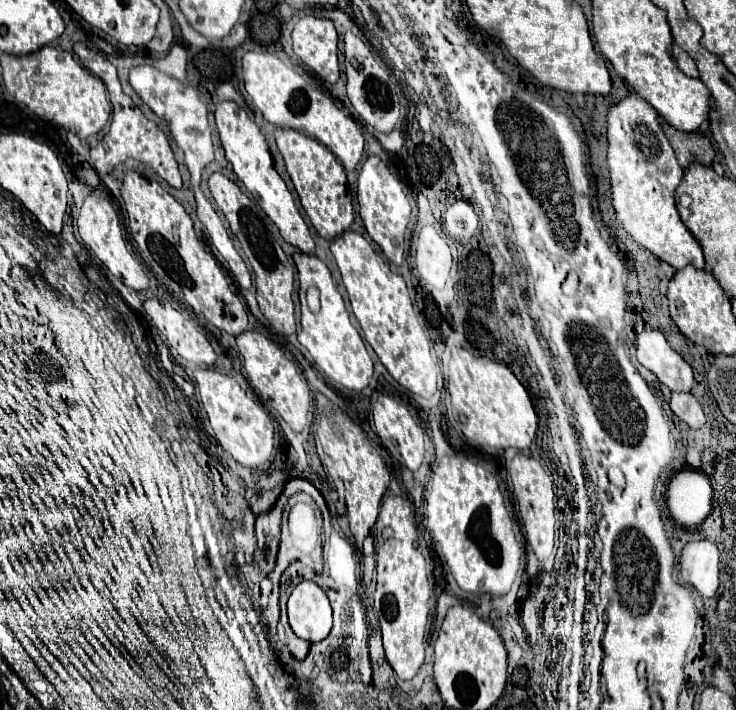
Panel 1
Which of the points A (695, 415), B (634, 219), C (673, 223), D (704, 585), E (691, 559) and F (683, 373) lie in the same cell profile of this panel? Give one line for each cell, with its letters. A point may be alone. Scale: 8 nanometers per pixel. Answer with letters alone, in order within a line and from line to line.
A
B C
D E
F

